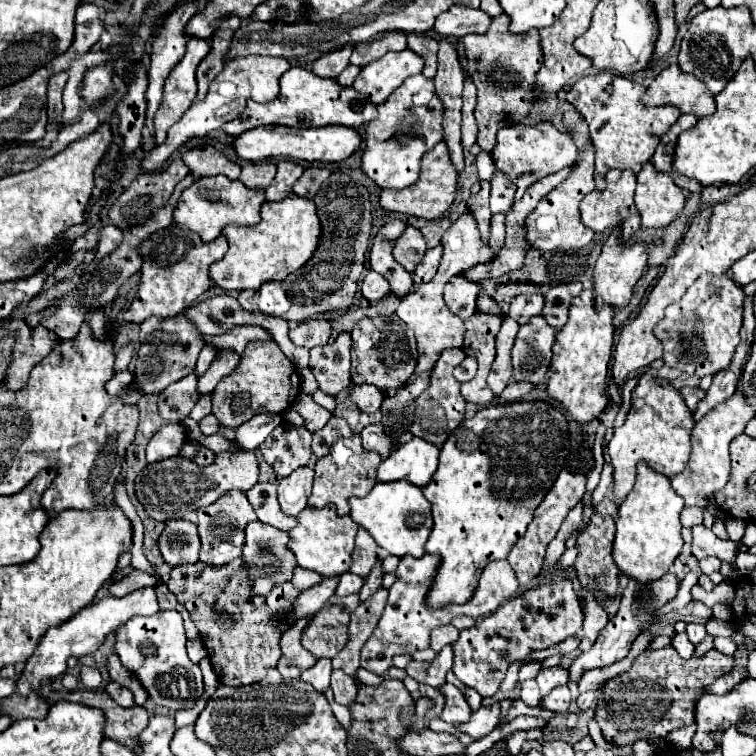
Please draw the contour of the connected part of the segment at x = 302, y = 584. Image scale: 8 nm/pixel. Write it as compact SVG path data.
M295 566L295 574L293 574L293 580L291 580L291 584L297 588L297 590L309 590L311 586L315 586L315 584L319 584L323 578L321 576L317 576L317 572L309 572L309 570L305 570L305 568L301 568L301 566Z

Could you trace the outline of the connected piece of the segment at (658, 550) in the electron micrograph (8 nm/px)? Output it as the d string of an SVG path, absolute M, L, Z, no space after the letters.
M637 464L635 486L619 506L613 542L613 560L623 574L637 580L637 584L647 584L669 572L683 546L679 522L679 512L683 506L685 504L681 496L675 494L671 482L665 476L651 472L647 464Z

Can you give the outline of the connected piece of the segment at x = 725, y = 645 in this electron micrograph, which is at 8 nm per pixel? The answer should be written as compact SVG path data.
M715 638L715 650L733 656L737 652L737 642L733 638Z

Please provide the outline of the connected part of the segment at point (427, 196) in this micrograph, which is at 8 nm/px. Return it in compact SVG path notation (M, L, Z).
M441 142L425 154L425 160L421 162L421 176L419 176L417 184L411 184L409 188L403 188L403 190L383 190L381 192L381 208L389 210L389 212L435 220L453 204L455 190L457 190L457 170L453 168L453 164L449 160L447 146Z

